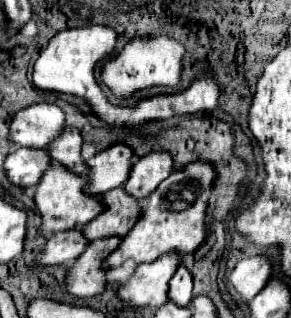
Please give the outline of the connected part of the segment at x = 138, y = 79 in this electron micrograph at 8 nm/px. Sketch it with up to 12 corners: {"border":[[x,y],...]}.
{"border":[[135,38],[103,68],[117,96],[177,86],[185,48]]}

